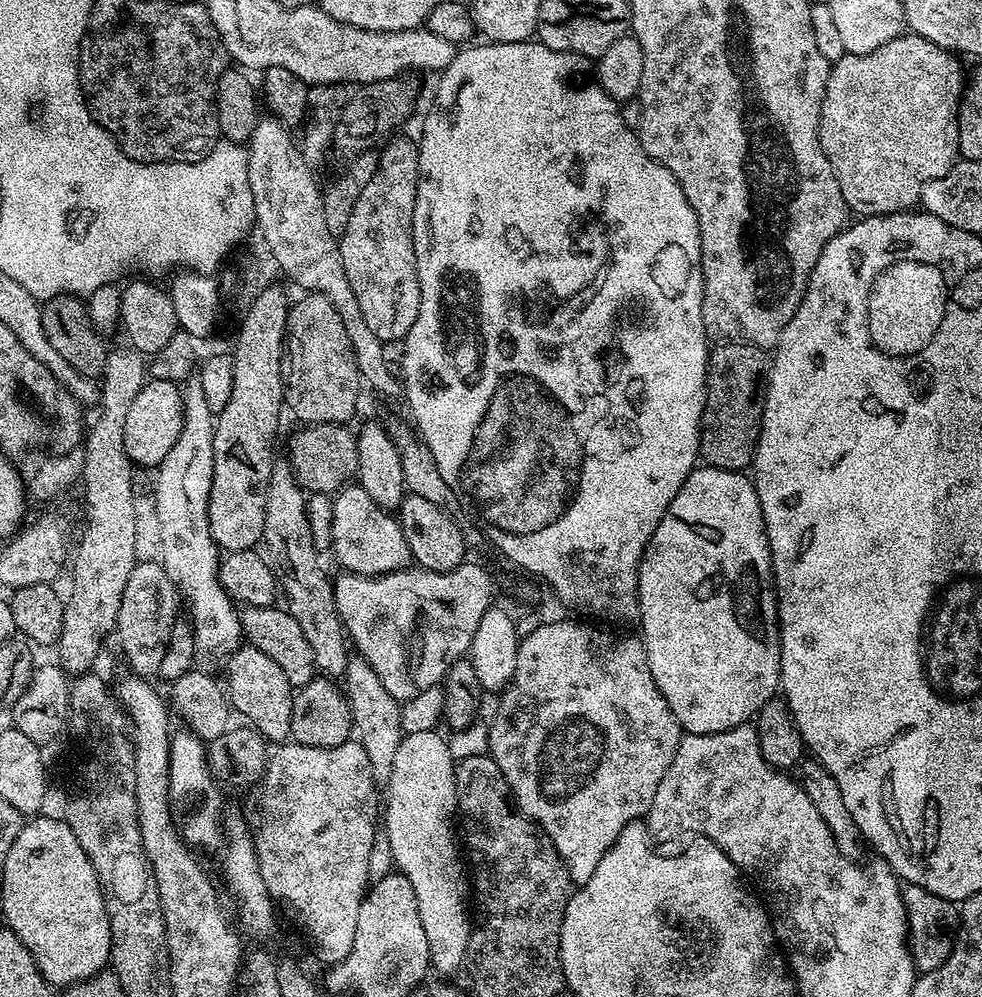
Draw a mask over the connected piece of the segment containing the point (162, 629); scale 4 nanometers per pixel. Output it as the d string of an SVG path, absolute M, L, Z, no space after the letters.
M141 559L126 578L126 590L122 590L122 602L118 606L115 635L120 635L120 648L128 659L133 673L145 678L155 677L162 658L166 656L171 628L177 622L178 593L170 582L166 570L155 559Z

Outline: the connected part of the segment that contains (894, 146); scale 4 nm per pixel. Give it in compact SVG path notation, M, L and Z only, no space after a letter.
M901 34L886 46L878 46L865 56L844 55L841 60L835 61L828 69L828 81L824 87L822 98L822 114L820 115L820 141L822 150L834 170L834 178L838 178L838 186L842 190L842 198L848 203L849 209L861 217L866 216L888 216L891 212L907 212L915 209L920 204L920 195L924 184L934 178L942 178L951 170L952 165L957 163L960 151L960 139L958 138L958 122L960 116L960 98L964 94L966 83L966 72L960 65L961 57L955 52L948 52L942 46L934 46L921 36Z

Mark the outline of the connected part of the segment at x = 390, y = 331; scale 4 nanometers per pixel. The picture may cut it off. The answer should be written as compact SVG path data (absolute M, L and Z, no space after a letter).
M393 135L379 149L374 174L370 182L362 186L362 194L358 194L358 202L354 202L354 210L350 210L350 222L346 222L346 230L338 238L342 266L346 270L350 290L354 290L354 298L358 298L362 318L366 318L366 326L370 326L370 330L374 330L374 334L378 334L378 338L385 342L403 341L410 326L414 326L414 318L418 316L418 302L420 301L418 270L412 237L414 202L418 194L418 178L420 177L420 149L415 139L407 140L404 136L395 136Z

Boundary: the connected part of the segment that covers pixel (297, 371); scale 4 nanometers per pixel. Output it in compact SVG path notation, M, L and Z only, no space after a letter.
M310 292L301 295L301 300L291 305L288 309L288 320L285 322L284 344L281 346L281 382L284 384L283 403L289 408L292 407L294 415L300 419L305 425L309 424L342 424L347 425L348 419L356 412L356 403L360 400L360 388L362 389L362 381L360 379L360 371L358 370L358 362L354 358L354 350L350 346L350 338L346 334L346 326L342 326L342 318L338 316L338 310L334 308L334 302L330 302L330 298L326 298L317 292Z

